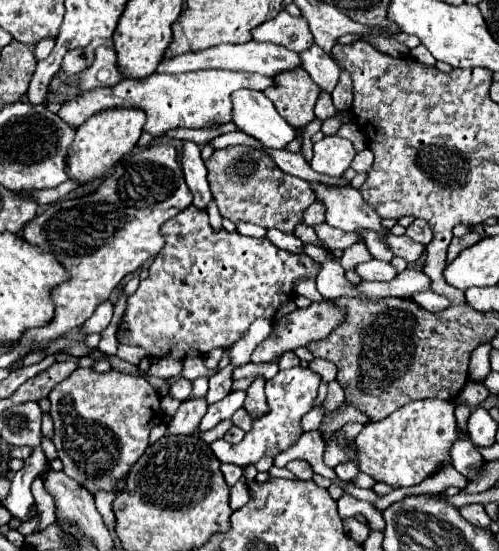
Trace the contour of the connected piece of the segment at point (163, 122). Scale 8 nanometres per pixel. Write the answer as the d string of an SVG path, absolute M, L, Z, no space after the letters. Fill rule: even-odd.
M196 70L186 74L154 72L146 80L122 80L116 86L84 92L76 100L62 104L56 114L70 128L78 128L96 112L110 108L136 108L146 114L146 124L142 130L154 138L160 138L174 128L206 128L212 124L232 122L232 98L230 98L232 92L240 88L266 90L268 86L274 86L274 78L252 72L234 72L234 70Z

